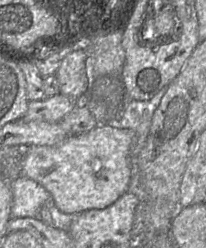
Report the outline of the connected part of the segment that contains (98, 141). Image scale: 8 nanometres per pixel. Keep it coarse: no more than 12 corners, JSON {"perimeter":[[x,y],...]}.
{"perimeter":[[99,124],[22,148],[21,175],[65,214],[128,192],[135,132]]}

